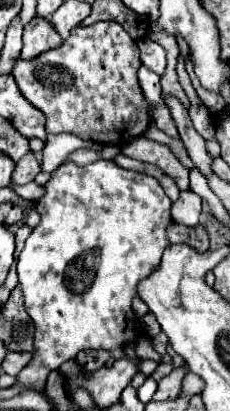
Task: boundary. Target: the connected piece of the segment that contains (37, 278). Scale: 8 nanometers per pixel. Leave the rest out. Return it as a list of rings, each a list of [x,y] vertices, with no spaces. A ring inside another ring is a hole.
[[[97,160],[85,168],[71,162],[61,164],[49,184],[47,194],[37,202],[41,224],[27,238],[23,252],[17,260],[17,276],[25,296],[25,310],[35,324],[33,358],[17,374],[17,382],[25,388],[43,390],[47,376],[59,370],[63,362],[69,362],[81,350],[107,350],[113,360],[131,358],[139,360],[135,348],[135,322],[131,312],[131,298],[137,294],[137,282],[151,274],[159,266],[161,254],[167,248],[167,226],[171,220],[171,200],[163,192],[161,184],[143,172],[125,170],[111,160]]]

